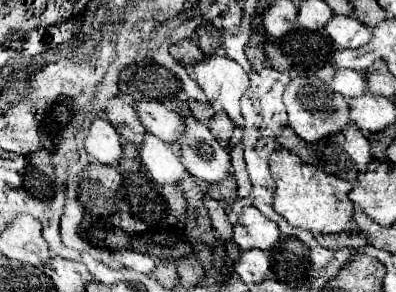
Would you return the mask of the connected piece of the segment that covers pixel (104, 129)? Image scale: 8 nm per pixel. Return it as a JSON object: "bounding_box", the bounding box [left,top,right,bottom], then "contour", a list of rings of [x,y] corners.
{"bounding_box":[84,118,122,166],"contour":[[[96,118],[90,126],[90,136],[84,140],[84,146],[86,146],[86,152],[98,162],[108,166],[120,164],[122,142],[116,128],[110,122]]]}

